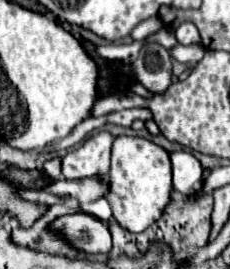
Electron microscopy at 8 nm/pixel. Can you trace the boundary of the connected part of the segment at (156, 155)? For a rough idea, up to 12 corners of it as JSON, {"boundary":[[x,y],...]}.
{"boundary":[[145,137],[113,141],[115,221],[143,233],[171,195],[169,153]]}

